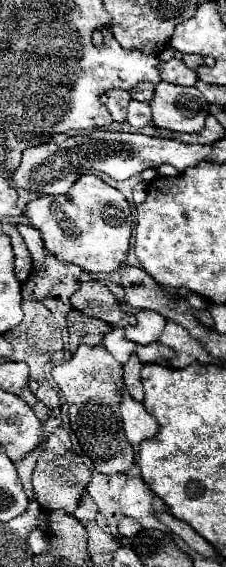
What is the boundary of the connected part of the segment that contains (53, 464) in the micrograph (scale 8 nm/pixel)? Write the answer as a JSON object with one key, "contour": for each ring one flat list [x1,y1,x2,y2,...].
{"contour":[[48,437,44,451,38,457,34,475,32,475,32,485,34,485,34,493,36,499,40,503,40,507,44,511,54,511,54,509,62,509,66,513,74,513,74,509,78,507,78,501,82,497,84,487,88,485,90,479,90,469,88,465,82,461,80,455,76,455,74,451,66,449,58,437]]}

